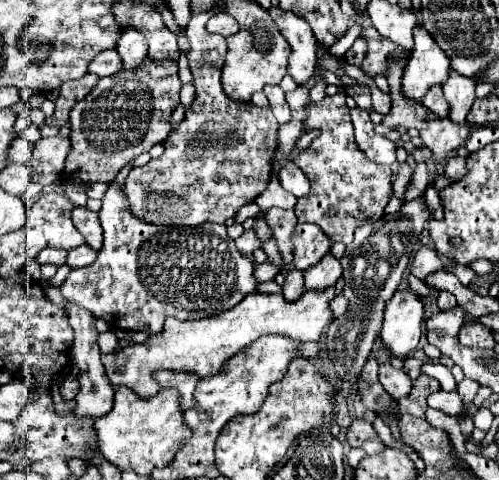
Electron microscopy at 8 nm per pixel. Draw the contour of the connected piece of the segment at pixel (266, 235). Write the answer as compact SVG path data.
M262 214L256 218L256 222L254 222L252 230L254 230L256 238L258 238L262 244L264 244L264 242L268 242L268 240L272 238L272 228L270 228L270 226L268 226L268 222L262 218Z

